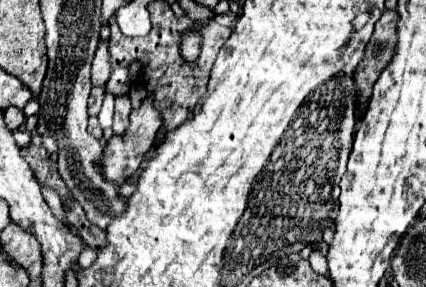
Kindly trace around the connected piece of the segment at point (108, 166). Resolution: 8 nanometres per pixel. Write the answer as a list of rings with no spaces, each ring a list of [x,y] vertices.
[[[145,97],[145,101],[143,101],[143,105],[139,107],[139,109],[133,109],[131,111],[131,125],[129,125],[129,129],[127,129],[127,133],[123,135],[123,137],[119,137],[119,135],[113,135],[113,139],[109,141],[109,145],[105,147],[105,153],[103,153],[103,173],[105,173],[105,177],[107,177],[107,181],[113,181],[113,183],[117,183],[117,185],[121,185],[127,177],[131,177],[137,169],[139,169],[139,165],[141,165],[141,161],[143,161],[143,155],[151,149],[151,145],[155,143],[155,135],[157,135],[157,131],[159,131],[159,127],[161,127],[161,117],[159,117],[159,113],[157,113],[157,109],[153,107],[153,97]]]

